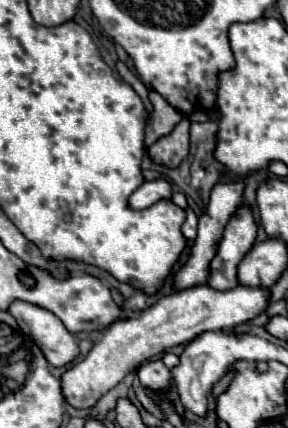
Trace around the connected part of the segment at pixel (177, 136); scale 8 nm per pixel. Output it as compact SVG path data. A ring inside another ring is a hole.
M183 118L167 136L149 146L149 154L155 162L177 168L189 154L189 120Z

